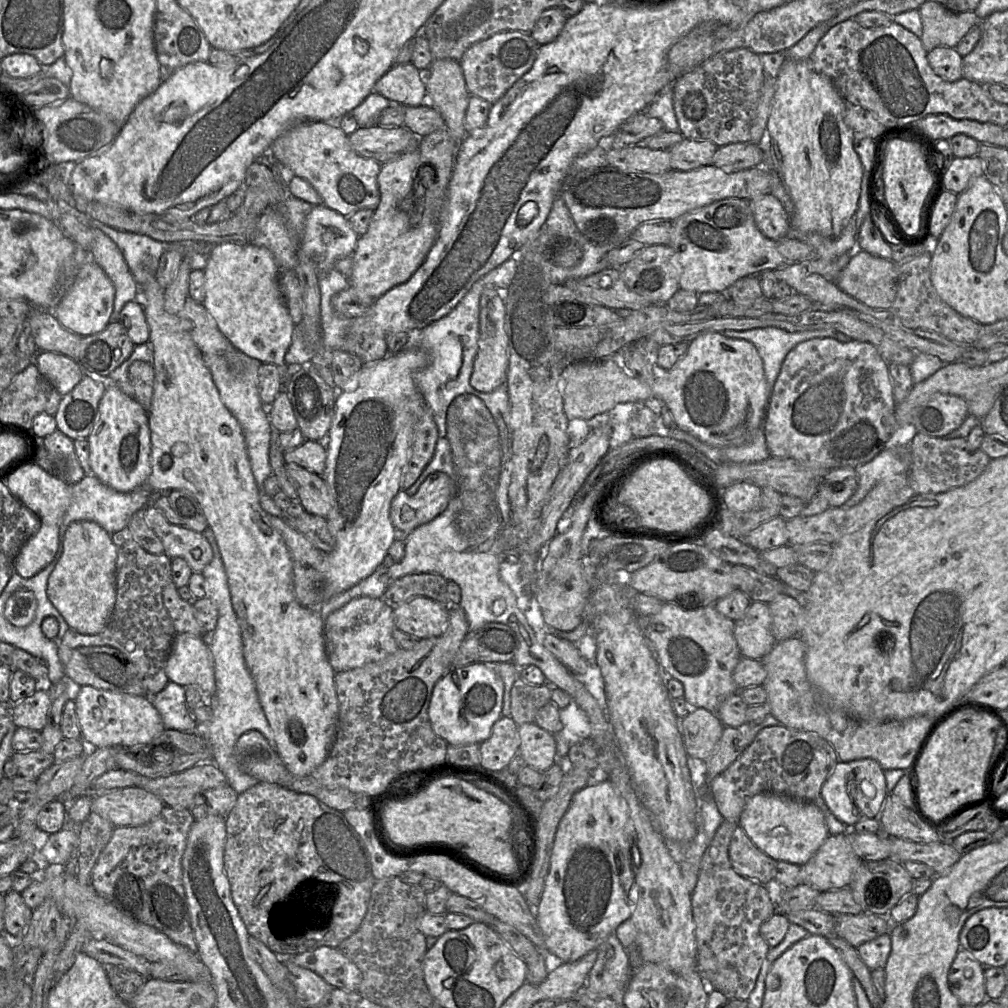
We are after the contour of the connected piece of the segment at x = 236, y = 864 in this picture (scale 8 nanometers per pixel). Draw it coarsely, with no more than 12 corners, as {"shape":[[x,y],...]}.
{"shape":[[258,782],[224,870],[279,957],[338,948],[376,882],[343,812]]}

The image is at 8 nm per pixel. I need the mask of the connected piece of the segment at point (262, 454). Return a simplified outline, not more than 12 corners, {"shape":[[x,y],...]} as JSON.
{"shape":[[232,345],[204,356],[221,401],[242,428],[262,509],[272,425],[259,397],[262,362]]}

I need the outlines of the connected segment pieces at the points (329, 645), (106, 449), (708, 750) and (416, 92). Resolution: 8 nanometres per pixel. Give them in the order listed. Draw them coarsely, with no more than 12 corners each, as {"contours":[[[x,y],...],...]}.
{"contours":[[[356,597],[324,620],[335,673],[397,651],[393,607]],[[108,383],[87,441],[118,492],[151,473],[148,412]],[[691,708],[681,719],[687,754],[707,760],[724,725],[716,713]],[[411,62],[392,66],[374,90],[395,104],[427,102],[425,78]]]}

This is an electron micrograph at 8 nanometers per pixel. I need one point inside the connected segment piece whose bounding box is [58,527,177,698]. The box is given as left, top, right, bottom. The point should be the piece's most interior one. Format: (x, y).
(140, 627)

